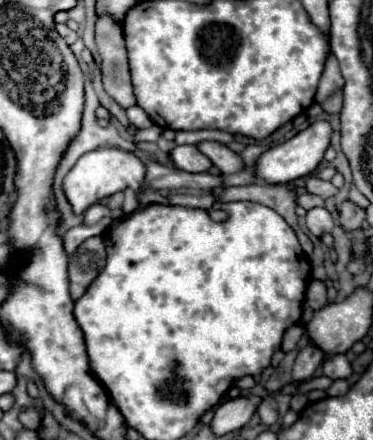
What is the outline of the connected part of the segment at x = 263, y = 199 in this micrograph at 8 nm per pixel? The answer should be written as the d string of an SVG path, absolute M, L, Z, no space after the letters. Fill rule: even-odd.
M254 183L246 187L226 187L218 191L220 201L254 201L262 203L270 209L276 209L278 215L286 219L288 225L292 225L294 231L298 229L296 221L296 193L288 191L286 185L270 185L270 183Z

